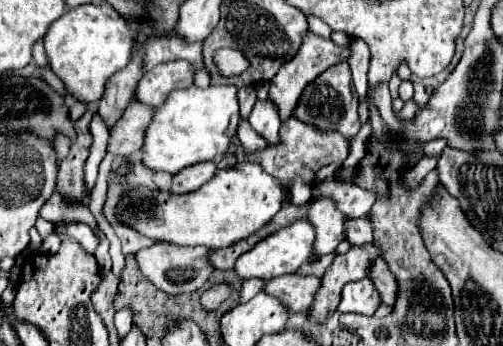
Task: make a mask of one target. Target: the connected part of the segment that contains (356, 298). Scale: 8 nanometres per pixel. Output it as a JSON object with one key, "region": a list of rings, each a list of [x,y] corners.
{"region":[[[370,278],[350,282],[342,288],[342,300],[338,310],[342,314],[364,314],[372,316],[380,306],[380,296]]]}

